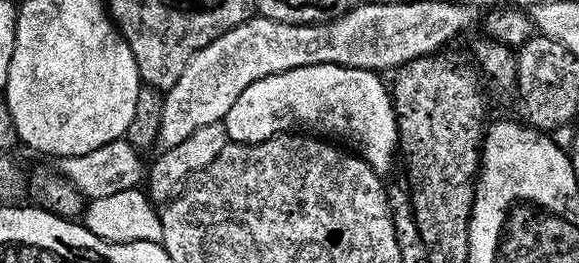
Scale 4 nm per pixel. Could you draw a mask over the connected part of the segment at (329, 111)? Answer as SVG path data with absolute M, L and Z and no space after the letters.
M321 63L319 66L293 68L281 75L269 76L253 84L241 100L233 105L228 113L225 125L227 137L232 143L255 146L259 142L268 142L271 138L290 135L292 132L306 132L311 136L330 136L332 139L344 138L348 147L354 148L364 162L380 176L387 176L397 166L399 150L399 120L395 115L395 103L388 83L383 83L373 70L355 70L353 67L334 66Z

